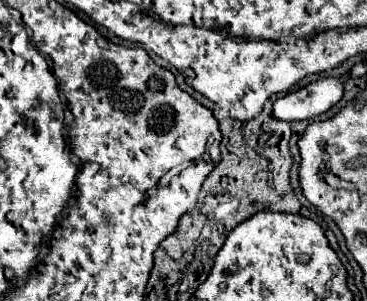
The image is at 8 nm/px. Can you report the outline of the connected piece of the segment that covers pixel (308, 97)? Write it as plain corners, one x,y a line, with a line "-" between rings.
323,78
295,92
289,92
283,98
277,98
273,104
273,114
275,118
285,122
309,120
335,106
343,93
344,85
341,79

